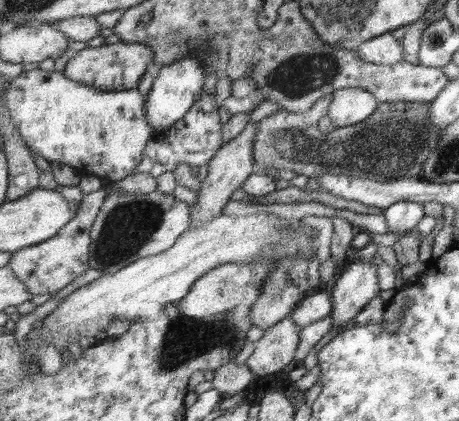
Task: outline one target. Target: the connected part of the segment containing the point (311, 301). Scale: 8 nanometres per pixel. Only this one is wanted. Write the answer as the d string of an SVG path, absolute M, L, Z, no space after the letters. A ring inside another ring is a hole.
M322 290L322 292L316 292L312 296L306 295L290 317L294 319L294 323L302 330L304 327L310 326L310 324L330 315L331 308L332 299L330 298L330 292Z

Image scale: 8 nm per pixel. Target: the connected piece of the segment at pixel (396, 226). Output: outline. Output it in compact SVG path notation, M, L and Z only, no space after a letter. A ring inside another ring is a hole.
M404 201L384 209L383 216L390 227L389 232L394 232L399 237L414 230L414 226L424 216L424 206L418 202Z

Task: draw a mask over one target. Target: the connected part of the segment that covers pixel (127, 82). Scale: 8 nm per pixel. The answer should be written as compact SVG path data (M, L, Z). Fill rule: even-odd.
M142 43L103 44L99 47L86 47L76 56L68 60L64 76L73 81L79 81L92 88L99 88L108 92L118 92L124 89L136 89L146 68L155 62L155 51Z

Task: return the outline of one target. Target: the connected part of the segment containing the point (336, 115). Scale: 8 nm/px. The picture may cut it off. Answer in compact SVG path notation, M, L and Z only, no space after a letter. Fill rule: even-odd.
M342 88L332 95L328 116L338 128L362 123L379 108L379 100L367 89Z

